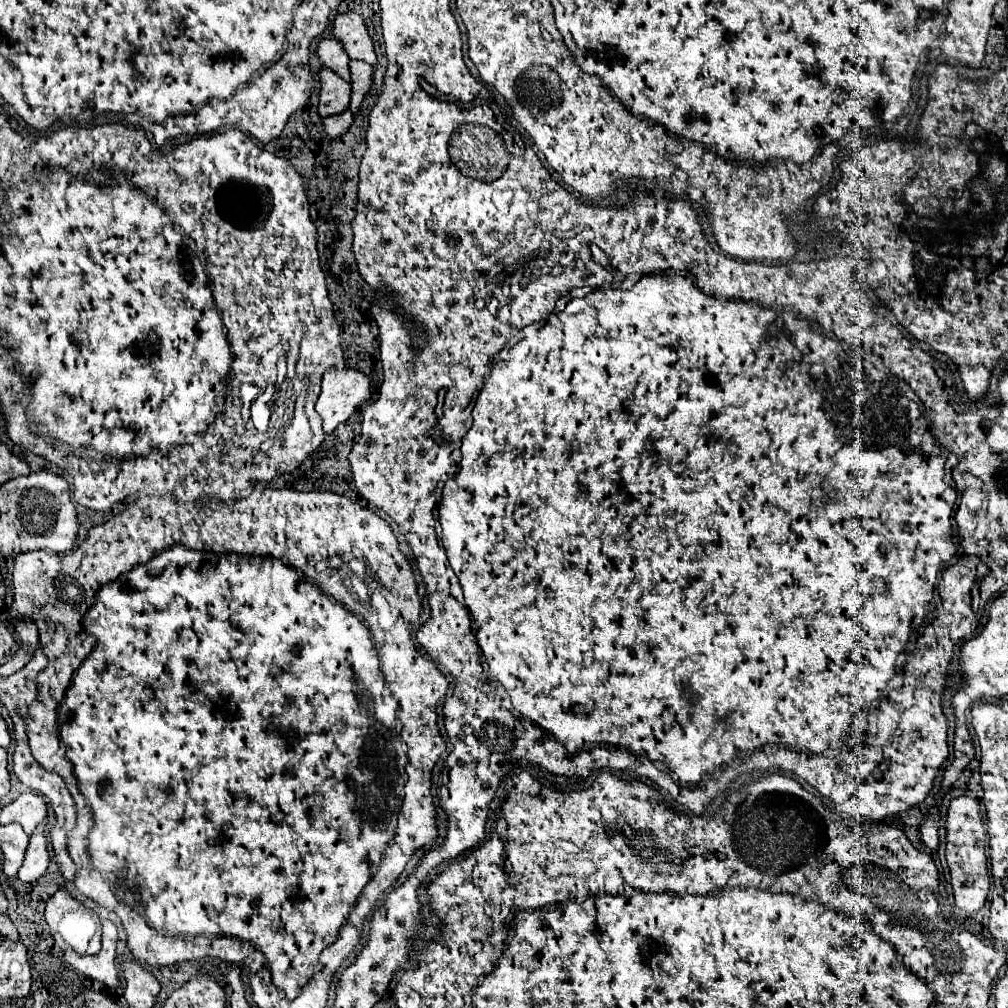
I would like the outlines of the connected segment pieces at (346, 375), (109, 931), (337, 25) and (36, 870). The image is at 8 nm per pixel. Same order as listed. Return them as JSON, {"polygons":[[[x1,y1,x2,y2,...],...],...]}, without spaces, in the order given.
{"polygons":[[[328,370,316,402,324,432,332,434,336,426,346,422,366,400,370,400,370,382,360,370]],[[110,920,102,922,104,932,102,932,102,950,94,956,80,956,74,950,66,950,64,952,64,960,76,968,78,972,82,972,84,976,102,982,108,988,116,988,120,986,120,976,118,976,118,968,114,962,114,954,116,954,116,926]],[[354,12,338,14,334,18,332,36,344,46,350,60,362,60,370,66,376,64,376,54,374,54,372,40,366,32,364,20,358,14,354,14]],[[42,822,42,826,38,826,30,834,26,856,16,876,22,882,34,882,46,872,48,864,50,864,50,852,48,852,48,838,46,838,46,822]]]}

